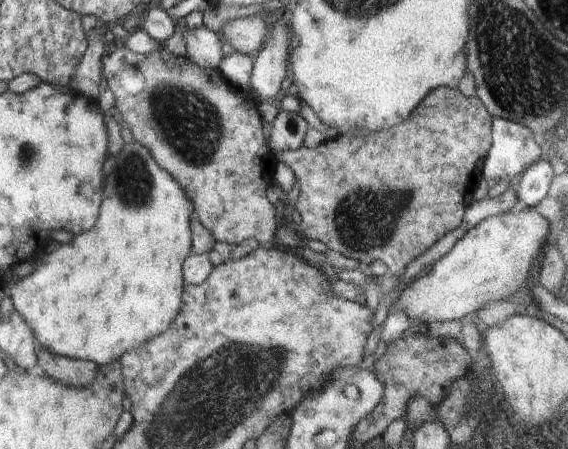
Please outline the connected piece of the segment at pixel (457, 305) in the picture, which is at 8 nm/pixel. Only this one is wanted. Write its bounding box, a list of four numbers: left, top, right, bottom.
[391,207,549,325]

